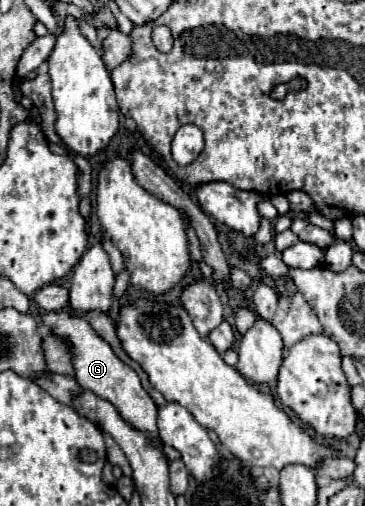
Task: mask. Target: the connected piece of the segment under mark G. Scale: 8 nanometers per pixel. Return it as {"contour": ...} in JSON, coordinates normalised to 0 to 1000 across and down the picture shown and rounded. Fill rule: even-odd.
{"contour":[[[192,613],[126,617],[121,621],[121,640],[126,640],[132,652],[142,652],[142,656],[153,656],[164,664],[181,664],[197,676],[203,731],[208,731],[214,759],[230,771],[263,775],[263,783],[274,783],[279,791],[296,791],[329,814],[334,830],[351,830],[351,838],[362,838],[362,846],[384,846],[384,854],[405,854],[405,862],[416,862],[416,870],[438,870],[433,838],[427,838],[433,802],[395,775],[373,735],[312,704],[307,688],[247,648],[247,640],[230,628],[197,625]]]}

